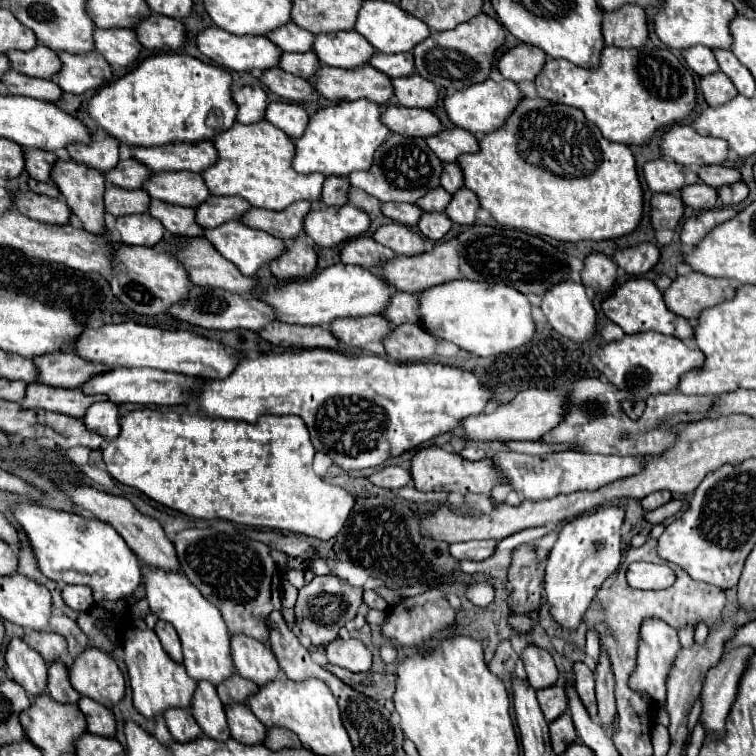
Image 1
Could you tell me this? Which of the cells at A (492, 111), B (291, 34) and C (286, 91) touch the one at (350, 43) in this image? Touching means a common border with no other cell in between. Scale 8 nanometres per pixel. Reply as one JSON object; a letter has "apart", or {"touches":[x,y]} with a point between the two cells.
{"A":"apart","B":{"touches":[311,42]},"C":"apart"}

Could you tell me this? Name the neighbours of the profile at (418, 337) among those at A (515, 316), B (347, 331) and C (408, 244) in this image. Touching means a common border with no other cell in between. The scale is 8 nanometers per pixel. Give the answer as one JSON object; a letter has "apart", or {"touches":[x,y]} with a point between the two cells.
{"A":{"touches":[428,332]},"B":{"touches":[387,334]},"C":"apart"}

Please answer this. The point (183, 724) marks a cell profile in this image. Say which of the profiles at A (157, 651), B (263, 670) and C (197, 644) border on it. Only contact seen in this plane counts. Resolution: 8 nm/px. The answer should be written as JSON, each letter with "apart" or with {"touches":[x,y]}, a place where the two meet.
{"A":{"touches":[175,707]},"B":"apart","C":"apart"}

